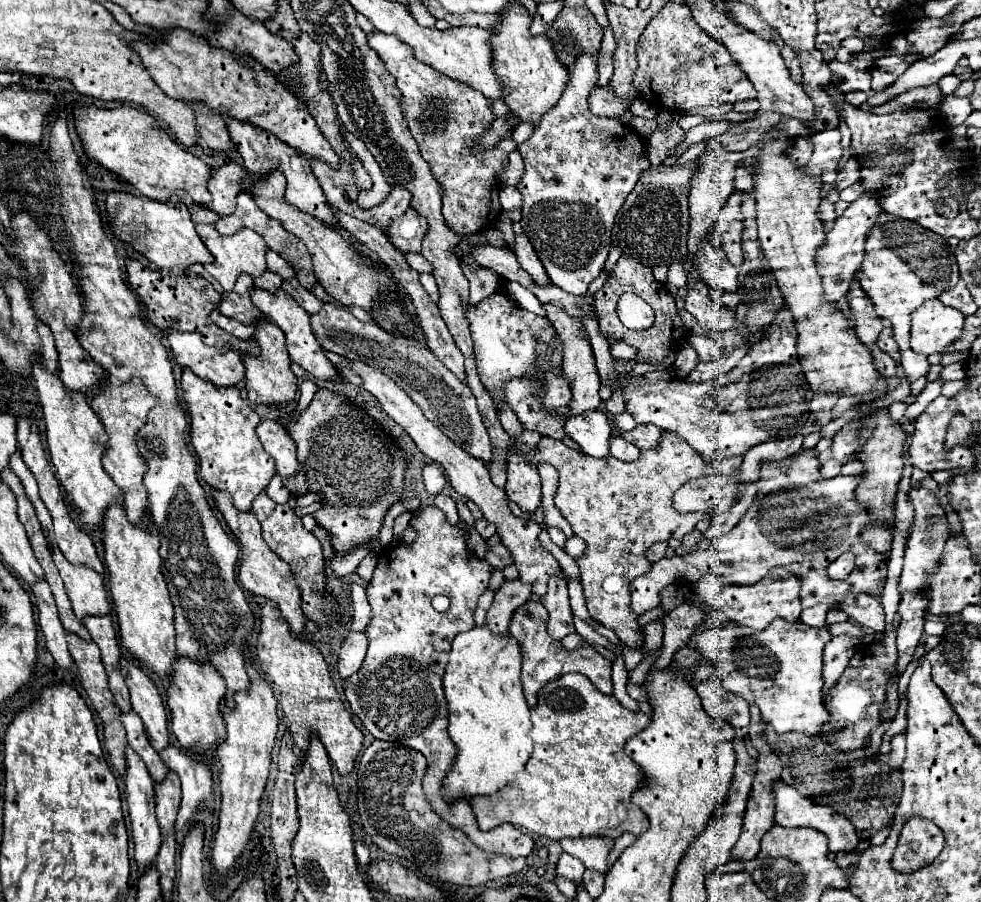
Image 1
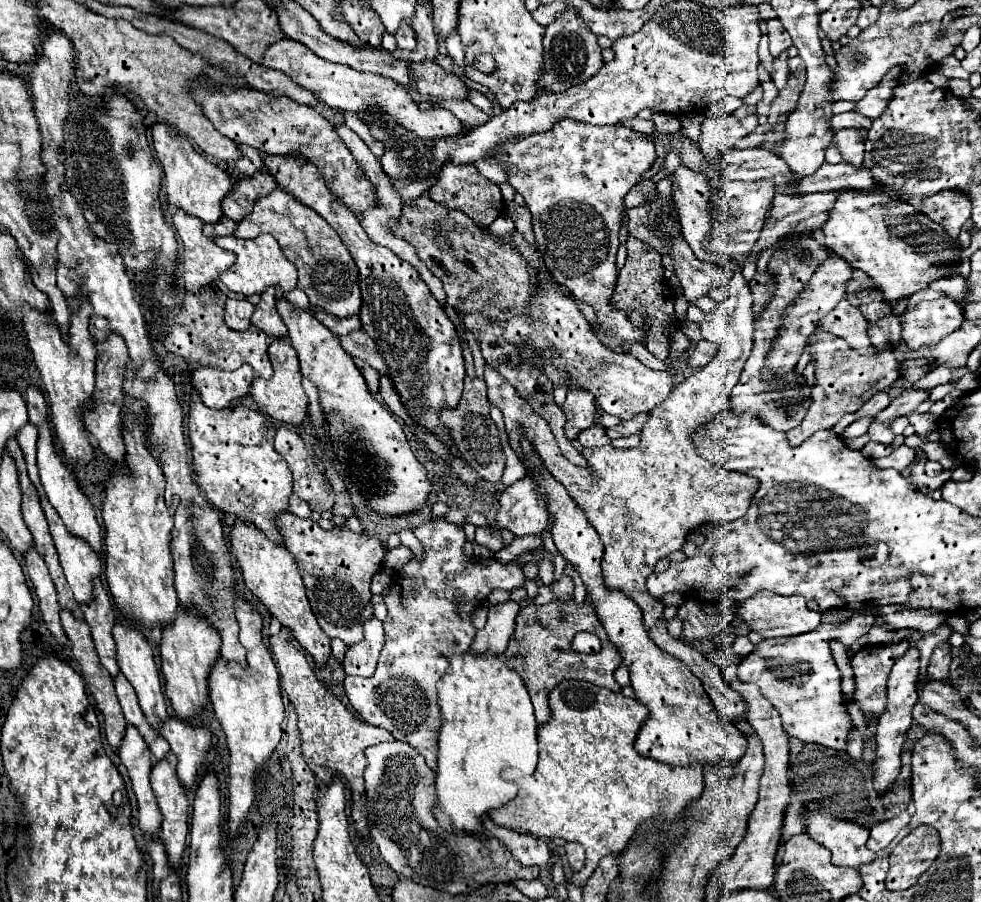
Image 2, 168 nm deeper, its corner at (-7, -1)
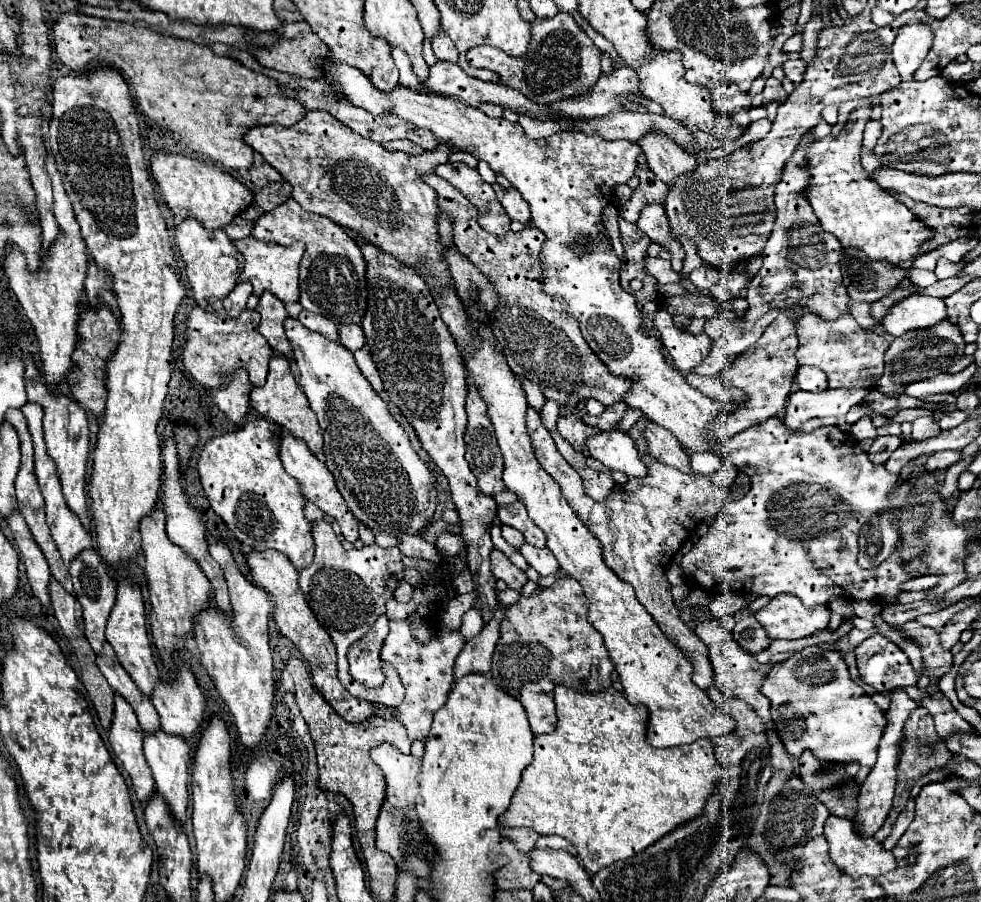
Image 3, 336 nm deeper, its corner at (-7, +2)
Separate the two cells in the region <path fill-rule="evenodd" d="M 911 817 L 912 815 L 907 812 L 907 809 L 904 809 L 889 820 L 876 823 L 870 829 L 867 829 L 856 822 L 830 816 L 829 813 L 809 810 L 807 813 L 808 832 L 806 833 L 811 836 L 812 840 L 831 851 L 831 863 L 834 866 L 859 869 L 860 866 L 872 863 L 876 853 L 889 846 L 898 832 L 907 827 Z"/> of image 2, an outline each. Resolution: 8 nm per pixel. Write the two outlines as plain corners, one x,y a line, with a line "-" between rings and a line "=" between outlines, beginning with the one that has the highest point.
904,809
889,820
873,825
870,828
869,841
867,841
869,850
875,853
885,850
898,832
907,827
911,817
907,809
=
809,810
807,819
807,835
831,851
831,863
834,866
859,869
860,866
873,862
876,853
867,846
870,829
824,812

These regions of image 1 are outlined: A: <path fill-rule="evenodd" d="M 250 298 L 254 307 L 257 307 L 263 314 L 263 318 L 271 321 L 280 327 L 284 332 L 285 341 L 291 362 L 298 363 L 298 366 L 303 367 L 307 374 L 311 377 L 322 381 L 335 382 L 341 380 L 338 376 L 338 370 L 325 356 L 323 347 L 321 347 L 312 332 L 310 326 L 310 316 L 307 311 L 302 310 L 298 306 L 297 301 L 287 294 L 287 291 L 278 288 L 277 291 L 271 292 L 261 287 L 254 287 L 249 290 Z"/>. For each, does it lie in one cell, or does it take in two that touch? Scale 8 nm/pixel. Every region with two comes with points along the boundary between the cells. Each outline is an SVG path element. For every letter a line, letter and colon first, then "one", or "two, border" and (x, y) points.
A: one

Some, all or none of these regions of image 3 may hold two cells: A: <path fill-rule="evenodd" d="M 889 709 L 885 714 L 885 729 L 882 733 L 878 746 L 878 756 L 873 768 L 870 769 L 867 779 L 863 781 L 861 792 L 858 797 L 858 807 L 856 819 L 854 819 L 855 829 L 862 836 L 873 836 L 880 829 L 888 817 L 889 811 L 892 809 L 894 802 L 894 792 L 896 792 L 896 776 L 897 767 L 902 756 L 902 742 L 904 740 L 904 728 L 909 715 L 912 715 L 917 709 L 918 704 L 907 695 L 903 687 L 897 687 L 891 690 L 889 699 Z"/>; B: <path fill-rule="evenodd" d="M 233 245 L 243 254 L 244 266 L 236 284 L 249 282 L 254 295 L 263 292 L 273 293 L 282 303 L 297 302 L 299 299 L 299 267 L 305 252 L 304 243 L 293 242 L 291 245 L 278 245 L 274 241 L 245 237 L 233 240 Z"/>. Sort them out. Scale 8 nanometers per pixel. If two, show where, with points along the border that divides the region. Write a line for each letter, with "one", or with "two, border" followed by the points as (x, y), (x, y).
A: one
B: one

